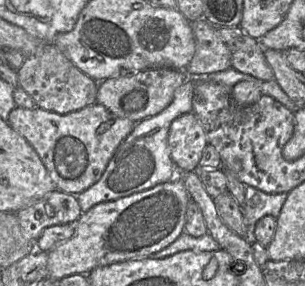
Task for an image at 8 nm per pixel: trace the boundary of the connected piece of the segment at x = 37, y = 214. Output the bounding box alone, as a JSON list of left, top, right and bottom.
[16,189,82,241]

